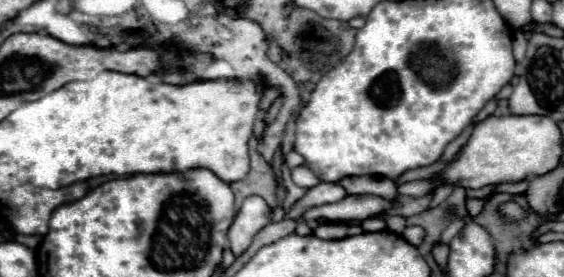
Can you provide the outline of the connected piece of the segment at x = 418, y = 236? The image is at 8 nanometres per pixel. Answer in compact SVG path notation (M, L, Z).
M408 226L408 228L402 232L402 236L404 236L410 244L420 246L420 244L422 244L422 238L424 238L424 230L418 228L418 226Z

